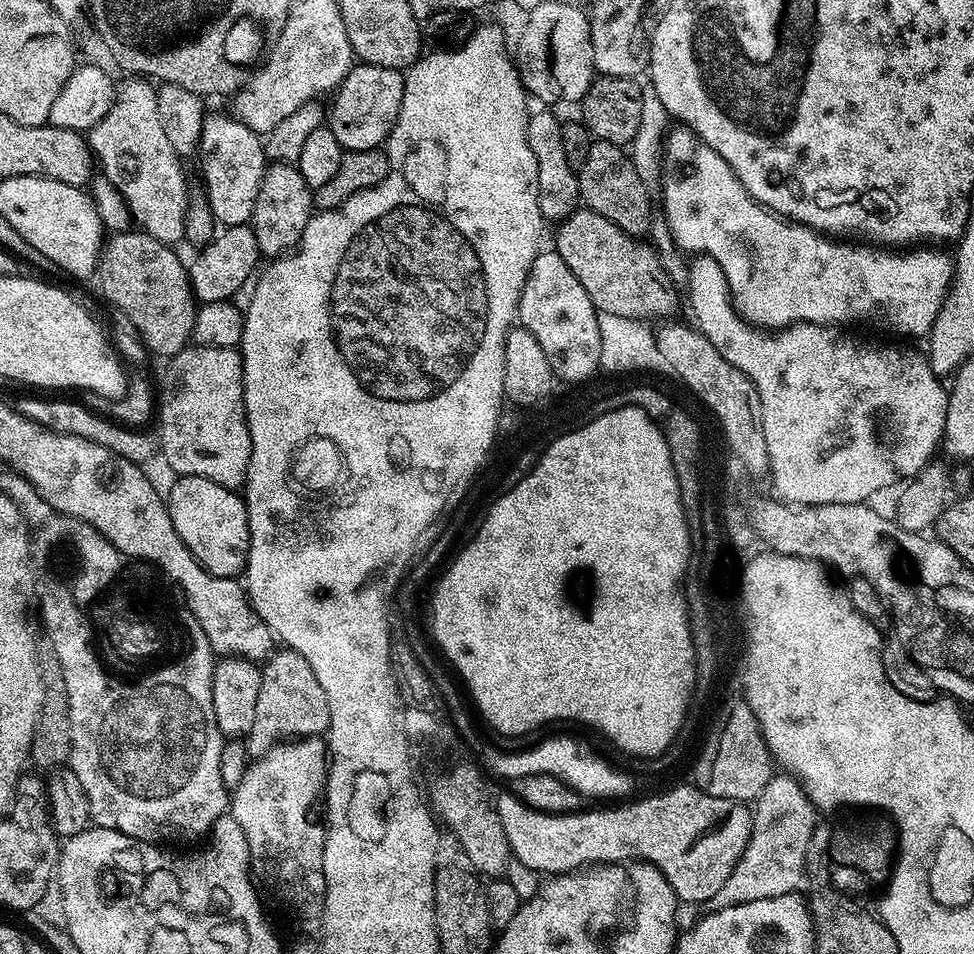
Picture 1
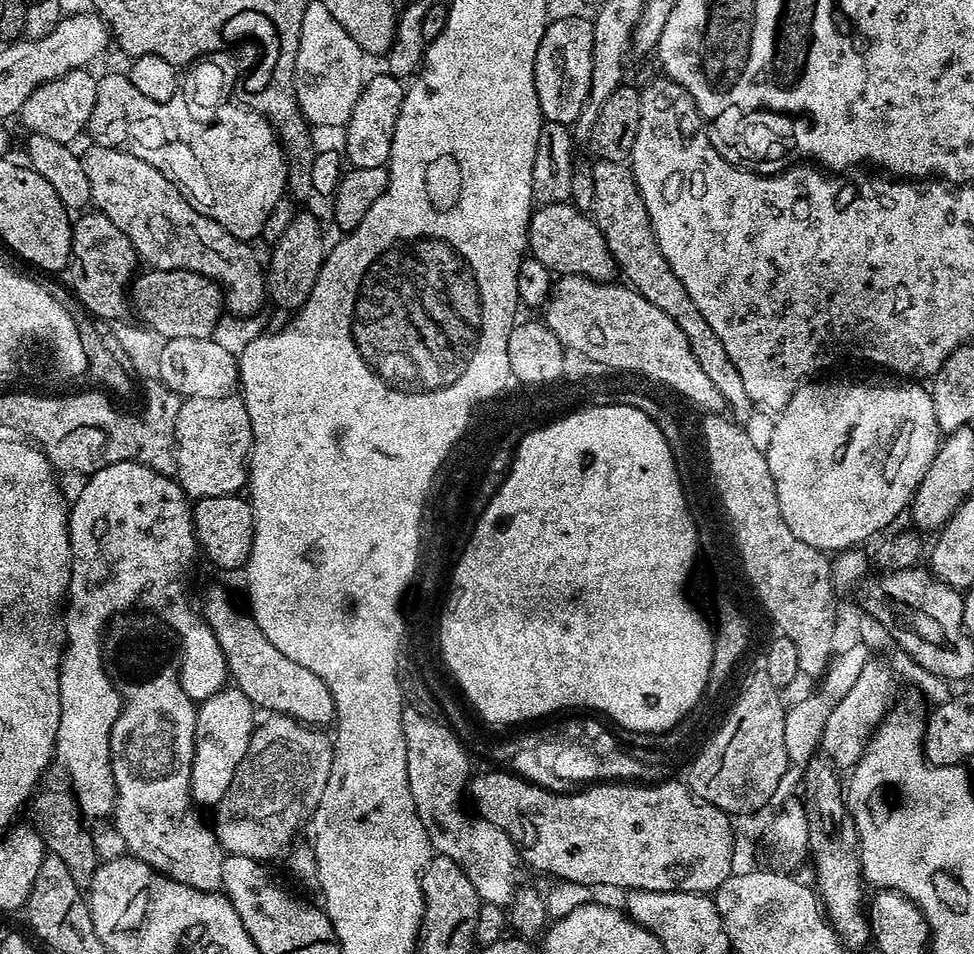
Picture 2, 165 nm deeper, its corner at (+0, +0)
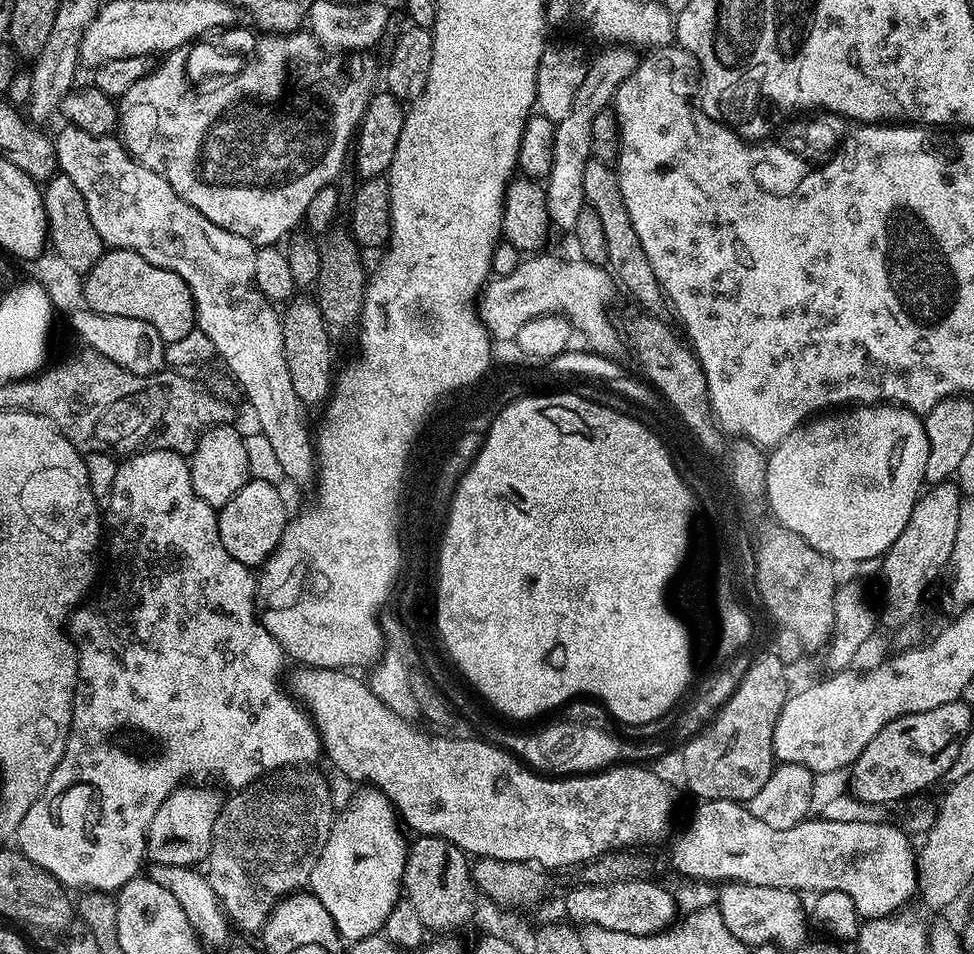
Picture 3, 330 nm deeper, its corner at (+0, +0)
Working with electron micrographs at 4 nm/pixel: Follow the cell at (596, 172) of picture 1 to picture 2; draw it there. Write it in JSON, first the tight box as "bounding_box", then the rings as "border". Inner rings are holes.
{"bounding_box":[590,160,754,426],"border":[[[596,160],[591,165],[590,171],[592,174],[590,212],[598,230],[604,236],[610,254],[616,259],[619,275],[621,277],[624,275],[623,279],[627,287],[642,294],[646,302],[651,302],[654,306],[658,306],[658,310],[662,310],[662,314],[670,314],[670,318],[674,318],[678,330],[682,330],[682,334],[690,342],[690,350],[698,360],[698,366],[702,366],[706,378],[714,382],[715,389],[724,399],[724,408],[730,413],[731,419],[741,426],[747,425],[747,420],[751,418],[752,412],[754,413],[754,405],[750,394],[746,394],[742,374],[738,374],[738,366],[730,362],[730,354],[726,354],[726,346],[722,346],[718,334],[710,330],[710,322],[702,318],[698,306],[694,306],[690,294],[686,294],[686,286],[682,286],[674,270],[670,270],[670,262],[666,262],[658,246],[648,211],[642,202],[642,194],[638,190],[636,179],[632,177],[631,167],[619,160]]]}

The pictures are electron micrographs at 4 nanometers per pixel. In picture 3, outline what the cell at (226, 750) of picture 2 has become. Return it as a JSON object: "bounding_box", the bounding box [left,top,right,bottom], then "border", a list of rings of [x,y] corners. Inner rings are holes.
{"bounding_box":[147,786,222,867],"border":[[[181,786],[175,788],[158,806],[158,814],[150,822],[147,834],[147,857],[150,862],[193,867],[208,857],[213,842],[214,822],[220,813],[222,796],[212,786]]]}

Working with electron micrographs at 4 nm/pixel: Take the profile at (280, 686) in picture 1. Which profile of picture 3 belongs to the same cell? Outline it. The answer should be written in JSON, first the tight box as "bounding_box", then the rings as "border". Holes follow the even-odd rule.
{"bounding_box":[206,770,334,933],"border":[[[316,770],[281,771],[275,778],[233,791],[232,797],[229,800],[227,797],[221,803],[212,831],[211,850],[206,859],[206,877],[227,917],[235,927],[237,924],[246,932],[259,933],[276,905],[285,896],[293,895],[311,881],[313,868],[330,838],[334,827],[332,792],[327,782],[312,771]]]}

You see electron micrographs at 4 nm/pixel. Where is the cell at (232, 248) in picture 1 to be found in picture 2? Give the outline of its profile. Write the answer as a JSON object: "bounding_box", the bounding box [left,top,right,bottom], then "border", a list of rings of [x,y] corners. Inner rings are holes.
{"bounding_box":[130,268,226,341],"border":[[[153,268],[144,270],[133,279],[130,285],[130,304],[141,316],[143,323],[152,328],[158,334],[164,336],[165,341],[174,338],[198,338],[211,337],[219,318],[226,308],[226,296],[221,285],[201,272],[190,270],[162,270]]]}

